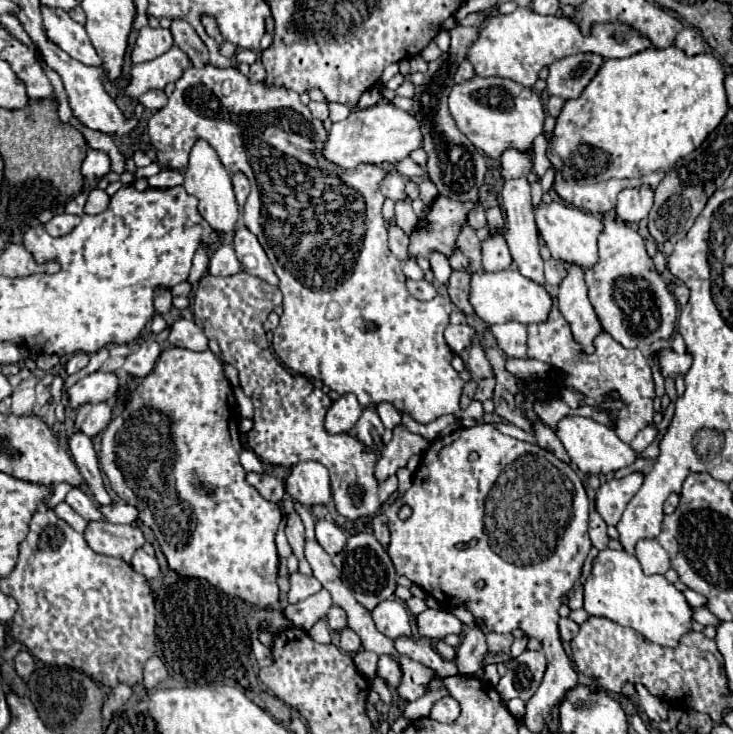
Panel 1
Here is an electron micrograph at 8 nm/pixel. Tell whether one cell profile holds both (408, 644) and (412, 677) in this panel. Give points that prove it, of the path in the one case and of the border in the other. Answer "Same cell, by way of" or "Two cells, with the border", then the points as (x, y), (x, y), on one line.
Two cells, with the border (399, 657), (409, 658), (413, 661), (423, 663), (423, 665), (426, 665), (427, 667), (433, 668), (436, 671), (437, 679)

